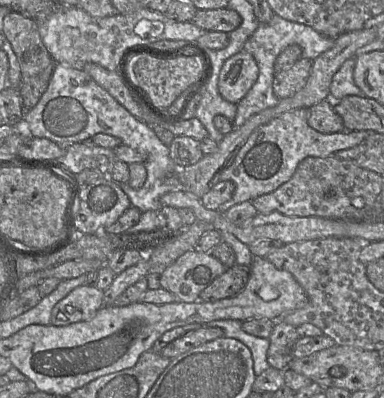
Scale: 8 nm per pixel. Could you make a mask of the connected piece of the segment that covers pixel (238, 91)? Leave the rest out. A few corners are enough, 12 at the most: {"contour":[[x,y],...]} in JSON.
{"contour":[[242,50],[228,58],[218,80],[221,96],[237,104],[259,76]]}

